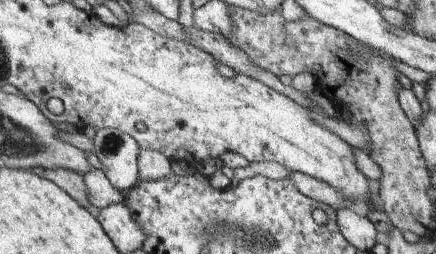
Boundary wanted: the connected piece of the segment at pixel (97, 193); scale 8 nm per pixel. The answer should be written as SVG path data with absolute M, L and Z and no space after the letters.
M93 168L83 174L82 178L92 210L99 210L114 203L127 204L128 192L119 191L102 170Z

